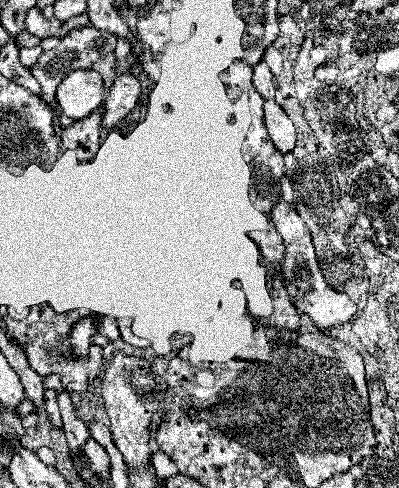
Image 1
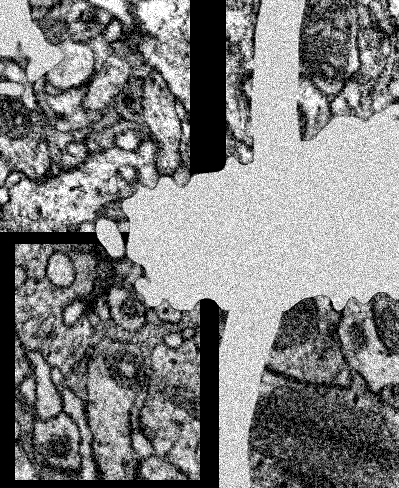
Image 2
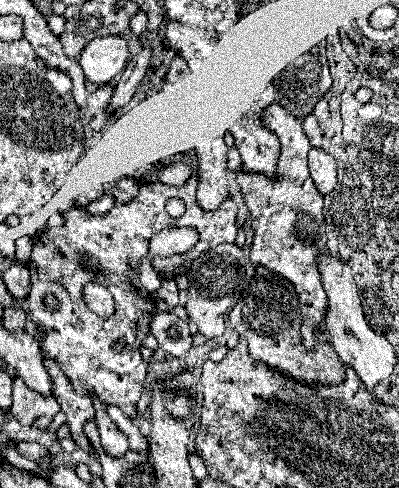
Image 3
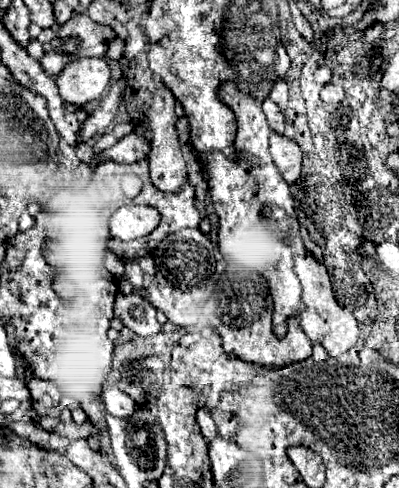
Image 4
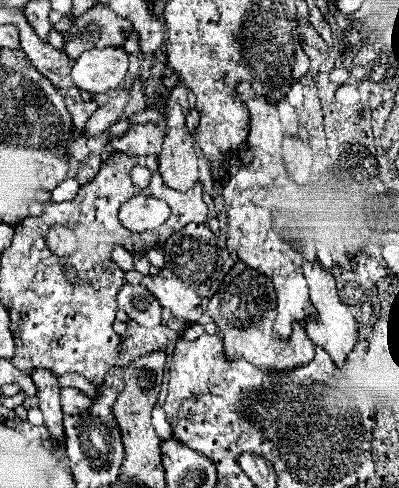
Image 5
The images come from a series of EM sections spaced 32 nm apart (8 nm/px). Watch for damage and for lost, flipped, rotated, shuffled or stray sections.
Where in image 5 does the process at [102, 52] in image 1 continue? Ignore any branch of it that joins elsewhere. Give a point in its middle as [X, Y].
[99, 27]

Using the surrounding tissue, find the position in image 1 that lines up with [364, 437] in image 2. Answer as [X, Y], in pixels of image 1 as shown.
[318, 379]

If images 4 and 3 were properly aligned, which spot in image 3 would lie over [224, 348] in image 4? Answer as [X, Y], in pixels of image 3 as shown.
[251, 359]

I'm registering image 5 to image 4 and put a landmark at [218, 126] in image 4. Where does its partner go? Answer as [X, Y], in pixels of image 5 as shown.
[232, 122]

